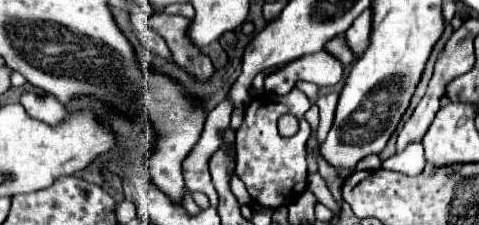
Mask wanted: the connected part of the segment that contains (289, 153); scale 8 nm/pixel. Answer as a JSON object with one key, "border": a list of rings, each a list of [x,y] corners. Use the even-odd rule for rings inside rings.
{"border":[[[293,88],[289,94],[261,94],[249,102],[245,110],[245,120],[237,130],[237,168],[235,174],[245,182],[249,196],[265,208],[289,206],[307,188],[307,138],[311,128],[303,118],[311,108],[307,96]],[[283,114],[293,114],[299,120],[299,132],[295,136],[281,136],[277,130],[277,120]]]}

